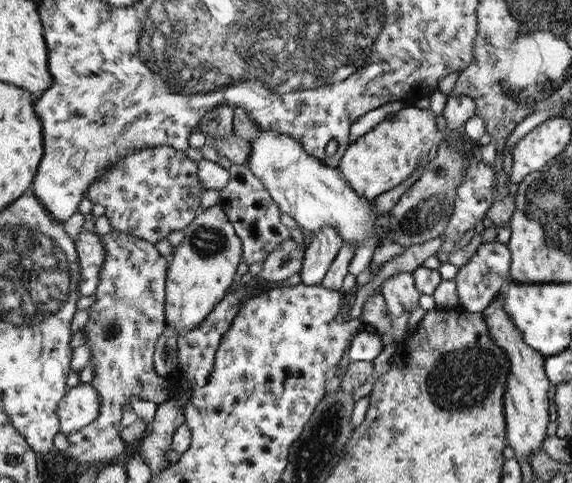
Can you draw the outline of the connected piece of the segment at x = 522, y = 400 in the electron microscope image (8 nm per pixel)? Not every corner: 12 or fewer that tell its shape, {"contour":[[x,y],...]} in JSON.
{"contour":[[503,289],[482,313],[509,360],[507,435],[516,456],[549,426],[545,356],[523,341]]}

